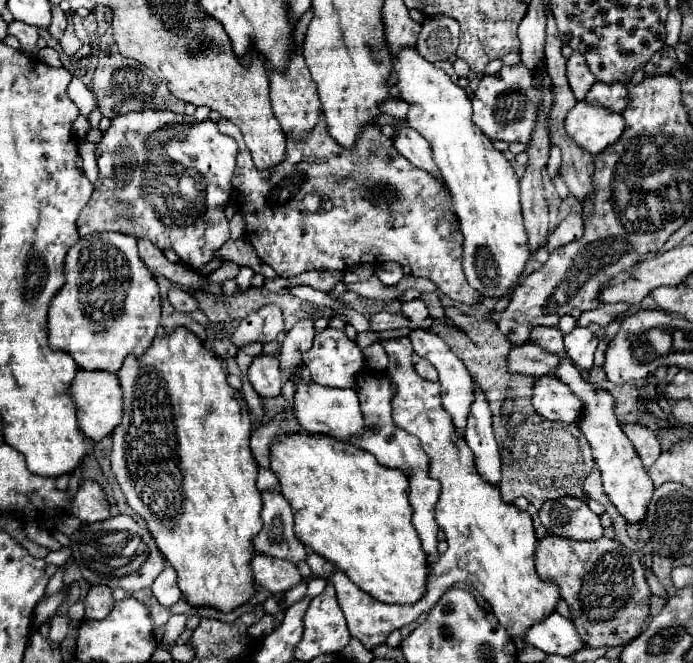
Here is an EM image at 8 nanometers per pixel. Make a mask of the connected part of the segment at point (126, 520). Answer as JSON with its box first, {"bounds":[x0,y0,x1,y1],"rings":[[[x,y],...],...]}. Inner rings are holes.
{"bounds":[71,514,165,592],"rings":[[[125,514],[111,516],[105,522],[81,524],[71,536],[71,554],[87,582],[105,584],[109,588],[125,588],[127,592],[149,588],[165,568],[165,558],[157,550],[153,536],[137,520]]]}

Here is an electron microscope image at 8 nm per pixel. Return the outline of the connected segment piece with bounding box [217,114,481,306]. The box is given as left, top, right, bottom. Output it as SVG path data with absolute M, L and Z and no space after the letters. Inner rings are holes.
M321 114L317 128L313 128L313 132L309 132L303 142L289 140L287 136L285 160L267 170L255 168L251 154L245 150L241 130L233 122L221 118L217 128L231 136L239 146L237 168L233 176L233 196L239 202L239 212L247 222L245 238L249 244L253 244L259 258L281 278L291 278L307 270L345 272L359 262L371 262L373 266L397 262L399 266L411 268L411 274L433 280L437 288L451 300L467 306L479 304L479 292L469 286L463 274L463 236L449 188L435 176L429 176L429 172L405 160L377 126L367 124L361 128L355 146L345 148L337 144L333 136L329 136L329 130L325 128L325 114Z

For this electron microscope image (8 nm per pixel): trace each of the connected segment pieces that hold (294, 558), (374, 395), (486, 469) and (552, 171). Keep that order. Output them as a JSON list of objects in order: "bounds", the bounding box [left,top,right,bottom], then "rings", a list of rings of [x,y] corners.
[{"bounds":[253,490,307,564],"rings":[[[267,490],[263,496],[263,530],[253,538],[255,554],[285,558],[293,564],[307,560],[305,546],[293,534],[293,512],[279,490]]]},{"bounds":[303,328,441,554],"rings":[[[325,328],[321,334],[315,336],[311,350],[305,354],[303,364],[311,370],[313,382],[321,386],[335,386],[335,388],[353,388],[359,396],[361,412],[365,416],[367,434],[361,440],[353,440],[355,446],[371,452],[383,466],[397,468],[409,478],[409,504],[413,506],[413,526],[421,538],[425,554],[439,554],[437,550],[437,532],[439,526],[435,522],[435,504],[439,498],[441,484],[433,478],[429,478],[429,458],[421,450],[421,444],[415,436],[407,434],[405,430],[395,428],[391,420],[391,398],[393,398],[393,386],[385,376],[379,376],[371,368],[363,364],[359,346],[345,336],[343,330]]]},{"bounds":[465,382,501,484],"rings":[[[473,382],[473,408],[467,420],[465,428],[465,440],[469,448],[475,454],[475,464],[479,474],[491,482],[499,484],[501,480],[501,460],[499,460],[499,448],[493,438],[493,426],[491,426],[491,408],[485,400],[485,392],[477,388],[477,382]]]},{"bounds":[547,146,561,176],"rings":[[[551,146],[551,158],[547,162],[547,172],[549,176],[555,176],[561,168],[561,150],[557,146]]]}]

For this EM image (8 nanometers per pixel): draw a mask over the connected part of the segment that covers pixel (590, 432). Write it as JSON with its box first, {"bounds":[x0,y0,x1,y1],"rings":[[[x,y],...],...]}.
{"bounds":[529,326,655,522],"rings":[[[537,326],[537,328],[533,328],[533,332],[529,336],[529,342],[545,348],[547,352],[553,352],[555,356],[561,356],[561,368],[557,368],[557,378],[563,384],[567,384],[571,388],[571,392],[577,394],[579,400],[583,402],[581,418],[579,418],[577,426],[581,428],[583,436],[591,444],[595,464],[597,464],[597,468],[601,470],[601,476],[603,476],[605,494],[609,496],[613,506],[627,518],[627,522],[641,522],[645,512],[647,512],[647,504],[651,500],[651,494],[653,494],[655,486],[653,486],[649,474],[645,472],[633,444],[629,442],[629,438],[621,430],[621,424],[615,416],[615,398],[611,396],[609,390],[599,390],[593,382],[589,382],[589,380],[585,380],[585,376],[581,376],[579,368],[573,364],[573,360],[565,352],[563,334],[559,332],[559,328]]]}

